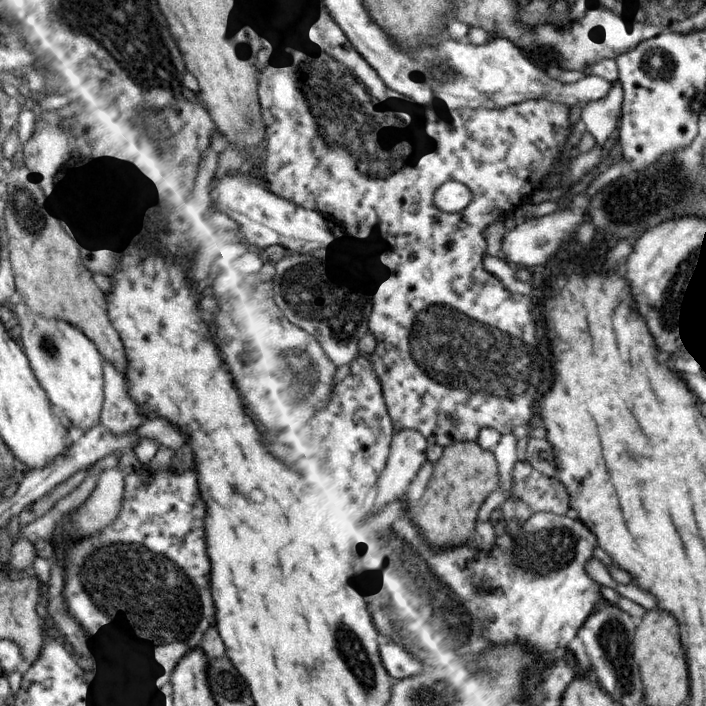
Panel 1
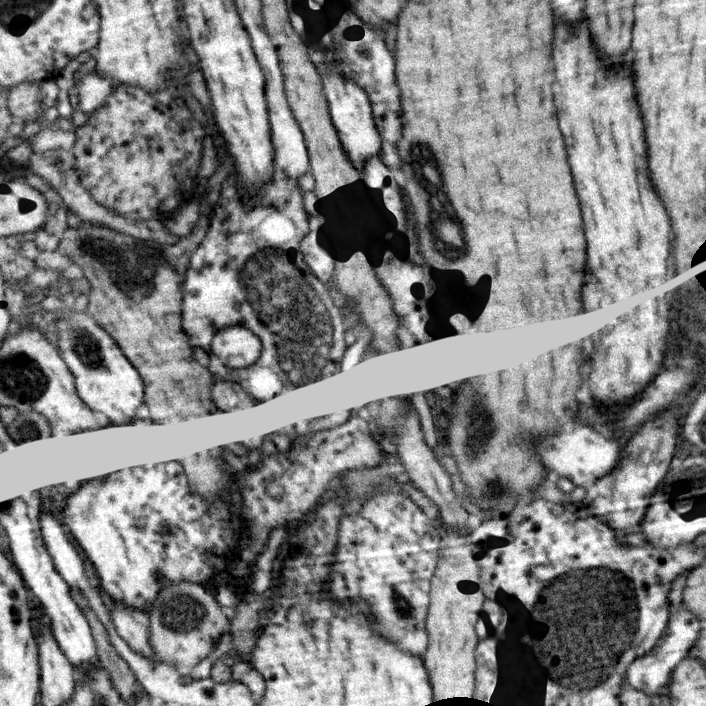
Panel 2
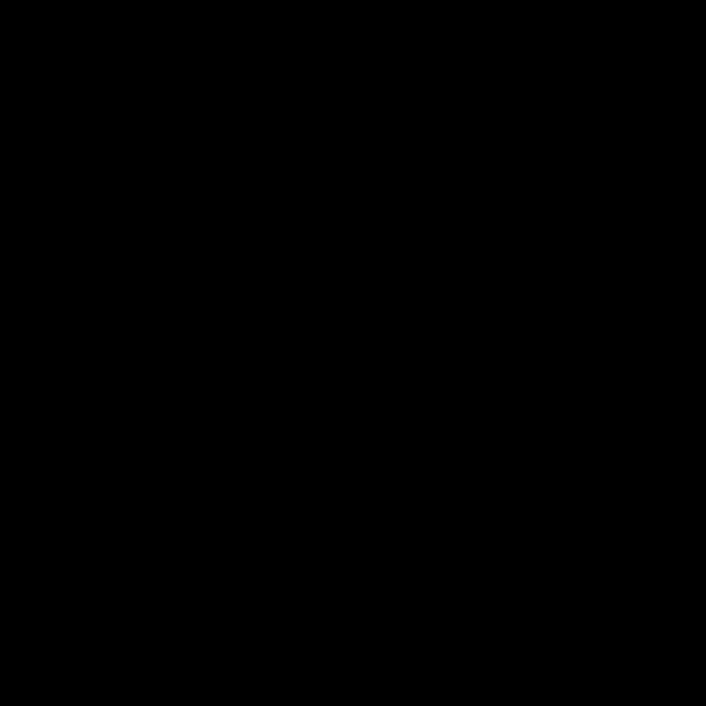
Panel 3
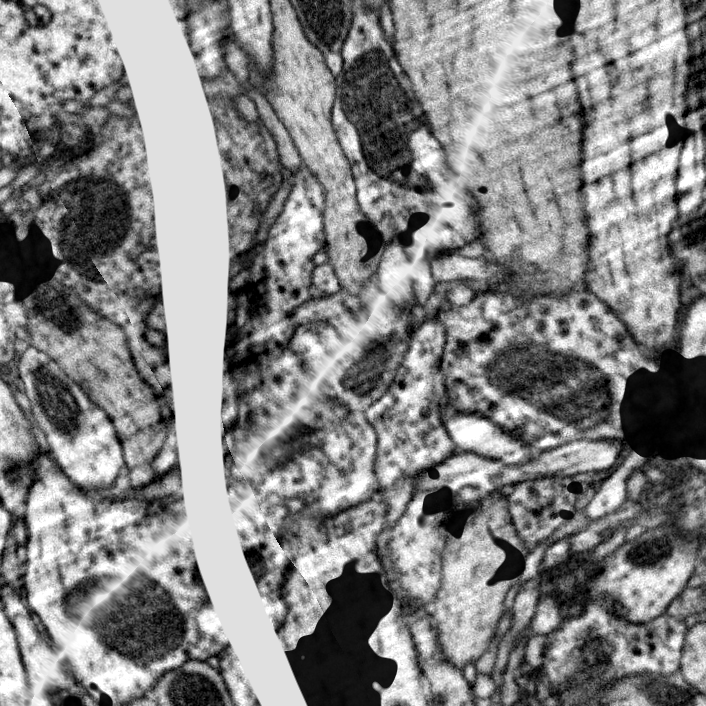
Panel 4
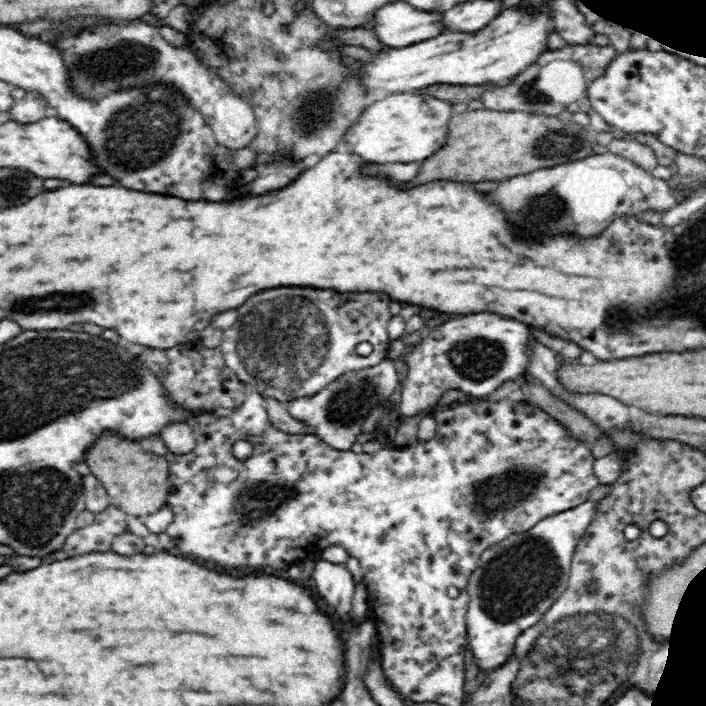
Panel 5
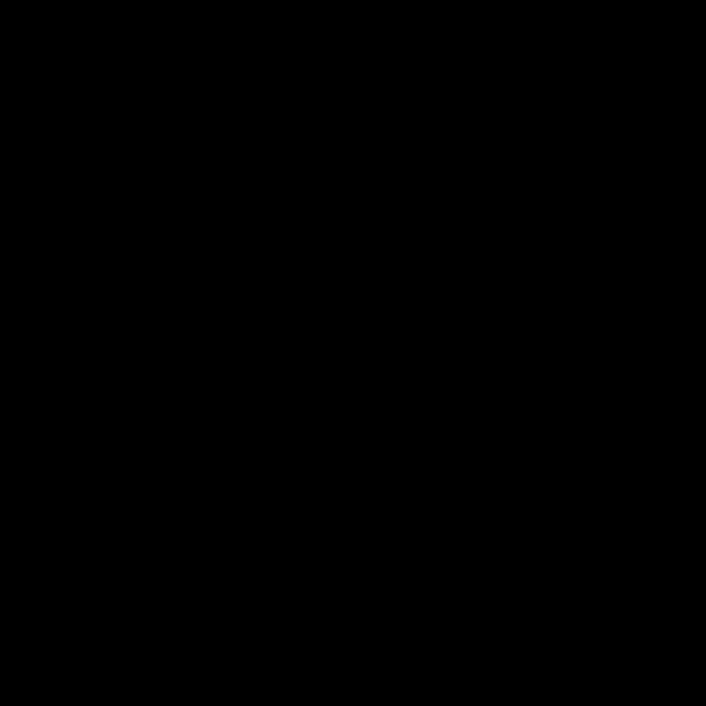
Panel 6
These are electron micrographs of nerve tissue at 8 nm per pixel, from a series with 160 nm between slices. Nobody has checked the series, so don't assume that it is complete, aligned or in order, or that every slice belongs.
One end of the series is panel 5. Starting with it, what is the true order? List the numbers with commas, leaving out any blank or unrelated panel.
5, 1, 4, 2

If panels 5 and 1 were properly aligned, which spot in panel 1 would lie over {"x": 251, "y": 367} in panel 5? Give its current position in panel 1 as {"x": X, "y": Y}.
{"x": 328, "y": 398}

